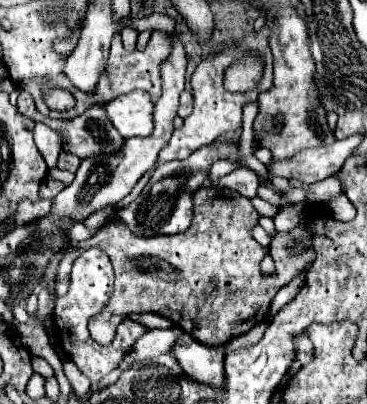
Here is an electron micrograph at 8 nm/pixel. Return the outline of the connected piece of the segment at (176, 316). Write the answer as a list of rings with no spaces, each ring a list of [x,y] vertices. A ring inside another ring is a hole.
[[[198,188],[192,196],[194,204],[194,218],[192,224],[186,232],[180,234],[170,234],[170,236],[150,236],[150,238],[140,238],[126,228],[126,224],[118,218],[108,220],[92,238],[80,242],[74,250],[68,250],[64,258],[60,260],[58,276],[56,276],[56,292],[62,294],[62,288],[66,292],[70,284],[70,268],[74,260],[80,256],[82,250],[90,246],[102,248],[114,266],[114,276],[116,276],[116,286],[112,292],[110,302],[104,306],[104,310],[96,316],[90,318],[90,334],[94,336],[96,342],[100,344],[110,344],[114,338],[114,332],[118,324],[126,318],[126,314],[140,314],[140,312],[154,312],[162,314],[164,318],[172,320],[176,326],[180,326],[184,332],[194,336],[202,344],[218,346],[228,342],[234,336],[240,336],[248,332],[252,326],[260,324],[268,316],[268,308],[276,292],[282,288],[282,282],[288,282],[282,274],[264,274],[260,270],[260,262],[268,248],[260,246],[252,238],[252,228],[258,224],[258,212],[254,210],[250,200],[242,200],[242,196],[234,192],[214,192],[206,188]]]

